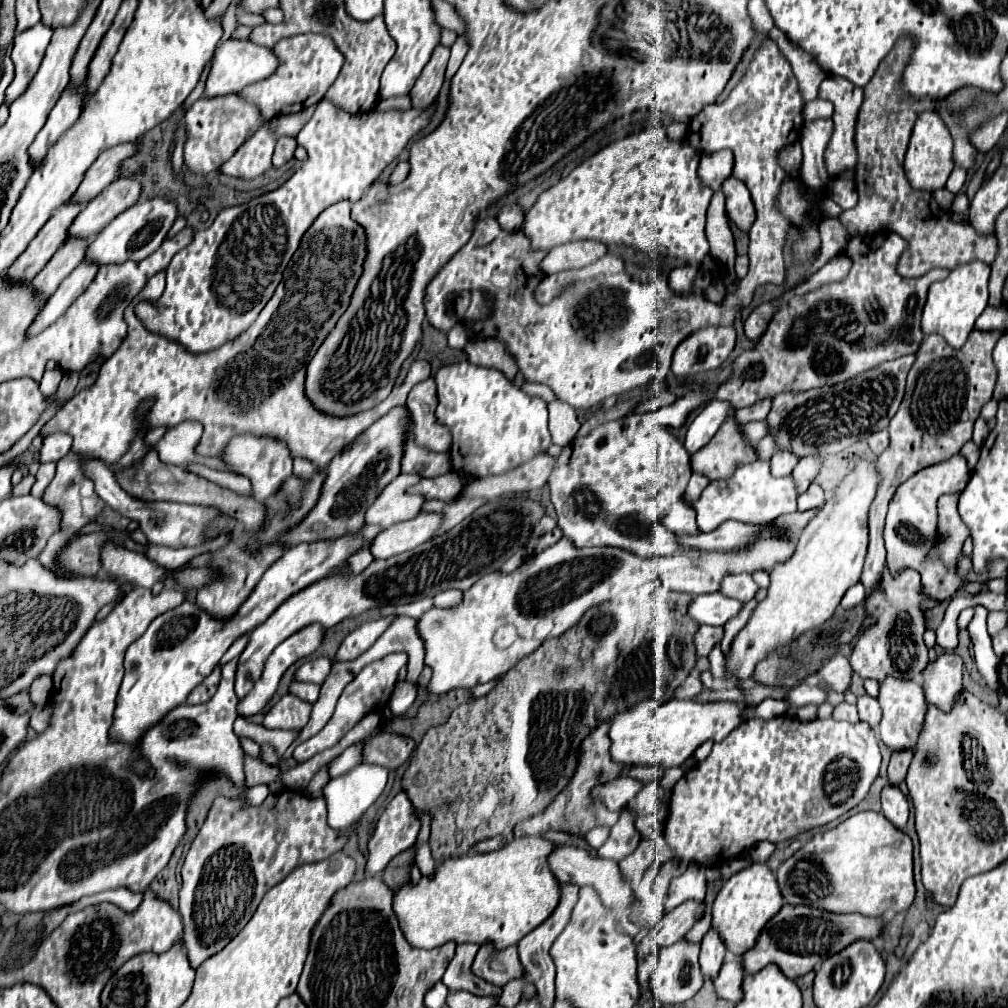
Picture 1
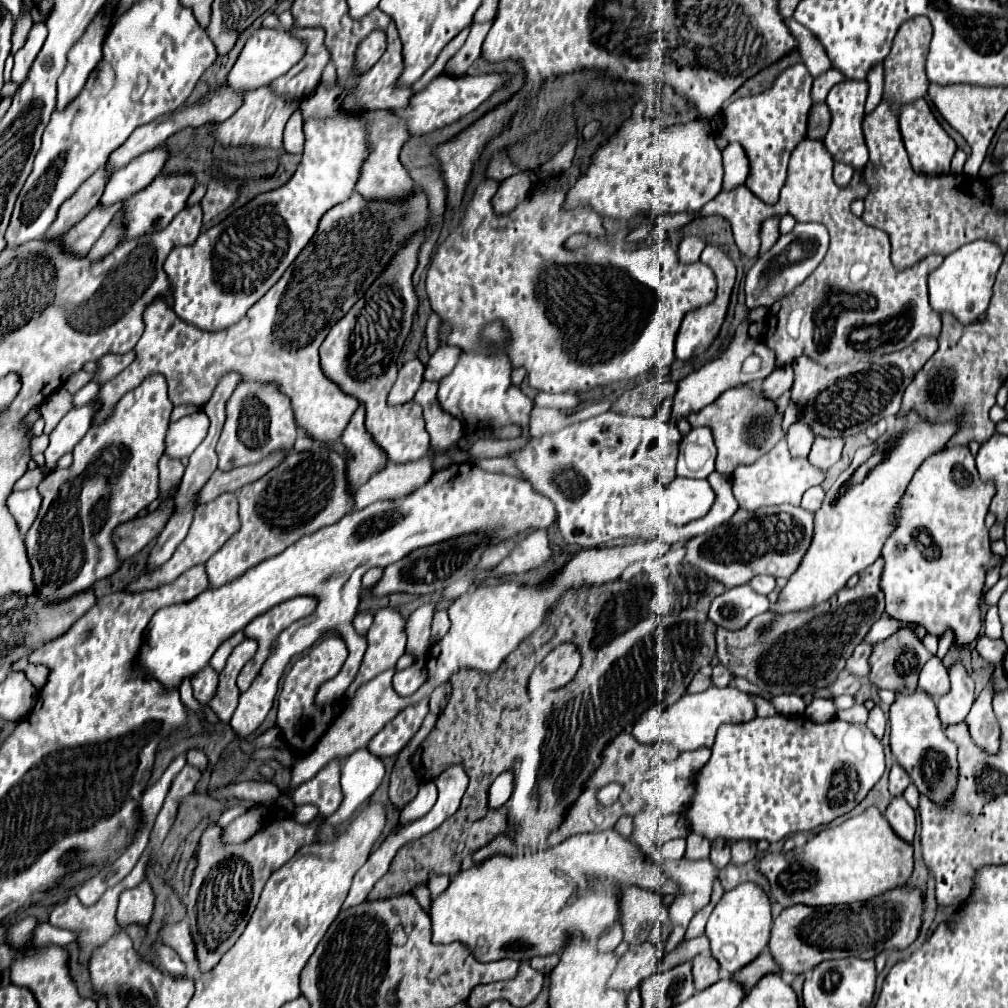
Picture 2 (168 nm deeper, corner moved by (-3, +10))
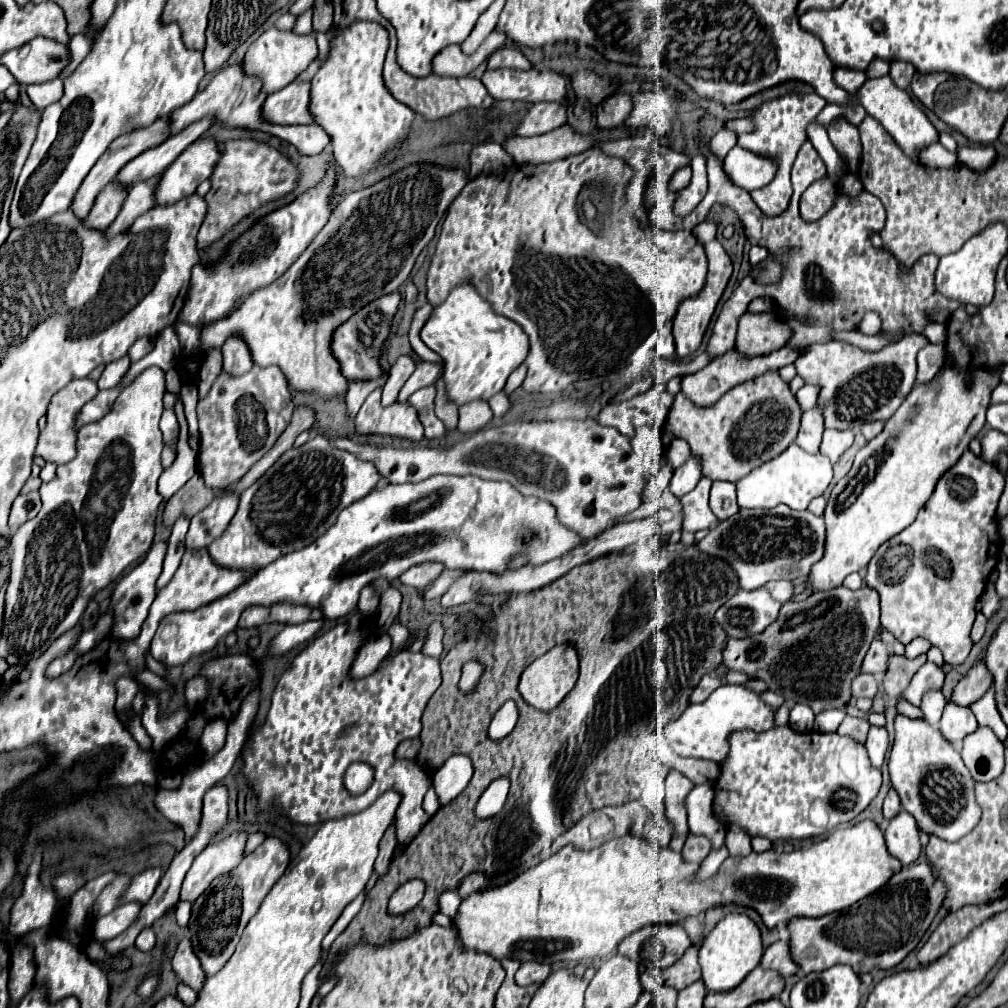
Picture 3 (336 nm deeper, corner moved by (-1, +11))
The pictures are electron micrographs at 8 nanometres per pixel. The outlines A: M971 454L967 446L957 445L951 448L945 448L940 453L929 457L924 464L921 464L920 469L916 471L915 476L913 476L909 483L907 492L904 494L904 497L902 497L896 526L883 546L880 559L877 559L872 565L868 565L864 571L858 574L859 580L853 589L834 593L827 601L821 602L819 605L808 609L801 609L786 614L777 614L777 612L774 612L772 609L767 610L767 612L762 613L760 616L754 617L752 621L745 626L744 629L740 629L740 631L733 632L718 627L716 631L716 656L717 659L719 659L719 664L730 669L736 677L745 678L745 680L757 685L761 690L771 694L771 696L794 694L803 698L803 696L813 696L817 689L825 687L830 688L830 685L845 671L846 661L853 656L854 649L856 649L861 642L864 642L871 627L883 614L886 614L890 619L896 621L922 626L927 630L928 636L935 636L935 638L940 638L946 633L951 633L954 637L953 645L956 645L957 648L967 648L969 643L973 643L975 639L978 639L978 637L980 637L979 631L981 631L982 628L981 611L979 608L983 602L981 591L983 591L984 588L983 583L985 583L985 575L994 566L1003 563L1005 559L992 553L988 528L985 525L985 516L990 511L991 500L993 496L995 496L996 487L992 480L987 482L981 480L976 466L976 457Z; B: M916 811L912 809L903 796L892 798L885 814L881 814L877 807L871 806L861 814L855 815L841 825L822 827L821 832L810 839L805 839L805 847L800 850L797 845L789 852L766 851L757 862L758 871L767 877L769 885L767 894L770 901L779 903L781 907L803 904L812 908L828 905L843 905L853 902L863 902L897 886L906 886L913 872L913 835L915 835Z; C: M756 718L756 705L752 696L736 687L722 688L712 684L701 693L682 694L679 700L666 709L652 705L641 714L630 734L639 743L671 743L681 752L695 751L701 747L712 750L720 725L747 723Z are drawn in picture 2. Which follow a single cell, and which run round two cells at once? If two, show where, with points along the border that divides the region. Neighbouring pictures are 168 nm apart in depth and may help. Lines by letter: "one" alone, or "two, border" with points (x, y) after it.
A: two, border (881, 557), (883, 564), (881, 566), (879, 588), (884, 598), (884, 613)
B: two, border (884, 814), (890, 828), (910, 844)
C: one

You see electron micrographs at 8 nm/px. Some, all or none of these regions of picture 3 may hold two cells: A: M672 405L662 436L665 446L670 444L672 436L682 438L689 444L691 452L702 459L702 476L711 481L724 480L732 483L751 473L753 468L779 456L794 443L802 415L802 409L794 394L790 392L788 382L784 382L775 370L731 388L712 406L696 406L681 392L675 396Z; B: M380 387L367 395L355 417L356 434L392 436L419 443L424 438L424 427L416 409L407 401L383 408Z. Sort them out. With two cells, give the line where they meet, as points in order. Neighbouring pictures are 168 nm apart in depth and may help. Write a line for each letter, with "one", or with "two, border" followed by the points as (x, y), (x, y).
A: one
B: one

